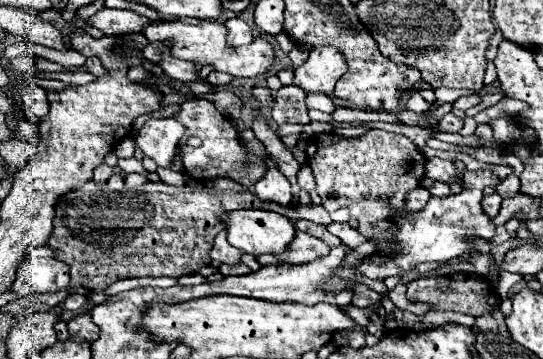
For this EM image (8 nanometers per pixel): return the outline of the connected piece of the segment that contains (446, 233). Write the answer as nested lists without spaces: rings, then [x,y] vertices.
[[[462,189],[456,195],[448,197],[430,197],[426,207],[416,213],[394,215],[394,223],[398,225],[398,233],[392,235],[392,241],[398,243],[398,251],[388,263],[372,263],[364,261],[358,269],[370,279],[386,279],[390,275],[400,275],[422,261],[448,261],[450,257],[460,257],[468,247],[472,247],[472,239],[490,239],[494,235],[494,221],[482,209],[484,193],[480,189]]]

